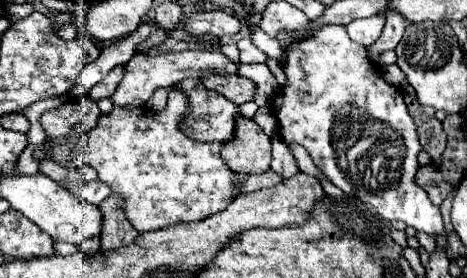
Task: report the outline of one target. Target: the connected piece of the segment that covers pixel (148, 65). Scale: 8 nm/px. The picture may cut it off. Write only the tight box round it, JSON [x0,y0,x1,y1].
[111,49,239,107]

